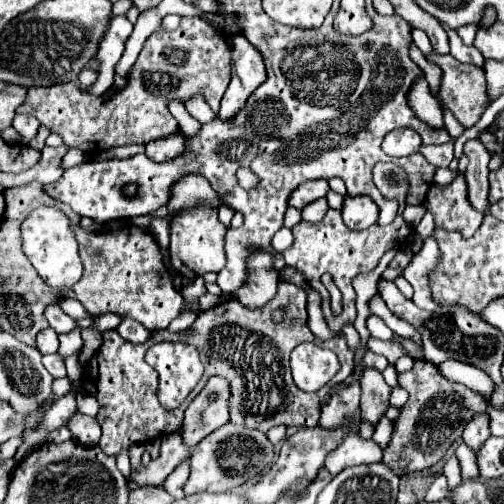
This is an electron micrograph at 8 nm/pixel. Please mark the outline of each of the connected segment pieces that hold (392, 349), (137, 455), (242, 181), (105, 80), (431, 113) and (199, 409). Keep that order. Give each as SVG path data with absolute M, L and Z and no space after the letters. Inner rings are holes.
M369 339L367 341L369 349L375 351L376 354L387 358L389 364L395 365L399 357L405 356L405 349L401 349L397 343L391 341L382 341L379 339Z
M133 444L128 449L131 468L136 469L141 464L141 458L145 452L145 446L143 444Z
M239 169L237 171L237 181L243 189L253 189L259 183L259 177L255 177L255 173L251 173L251 169Z
M117 15L115 19L111 19L107 33L103 35L103 39L99 43L97 59L101 61L101 73L95 81L95 85L89 87L91 95L103 95L113 85L115 63L121 59L125 41L129 39L131 31L133 31L133 23L125 15Z
M425 77L415 79L415 83L411 85L411 91L407 93L407 105L411 107L415 117L419 117L429 127L433 127L433 129L443 129L445 127L443 109L439 107L437 99L431 95Z
M213 375L203 391L185 409L183 439L185 443L199 443L203 437L229 423L229 399L231 387L225 377Z

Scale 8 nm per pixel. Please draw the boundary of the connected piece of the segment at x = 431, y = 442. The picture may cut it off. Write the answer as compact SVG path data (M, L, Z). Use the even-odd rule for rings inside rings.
M415 361L411 371L399 373L399 385L409 391L409 401L395 421L395 433L389 447L383 451L383 463L387 463L397 475L433 467L461 437L467 419L487 409L487 403L479 393L447 381L429 361Z

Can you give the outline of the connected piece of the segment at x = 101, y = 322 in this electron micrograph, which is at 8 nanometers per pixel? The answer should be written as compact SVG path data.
M105 313L101 317L95 319L95 325L101 329L101 331L107 331L107 329L117 329L119 323L123 321L121 315L115 315L115 313Z

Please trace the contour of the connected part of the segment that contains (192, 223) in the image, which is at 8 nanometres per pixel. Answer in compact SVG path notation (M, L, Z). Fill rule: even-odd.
M201 203L195 209L177 213L171 221L171 245L169 245L171 265L183 277L191 277L191 279L197 275L205 275L209 271L219 273L227 263L225 233L227 233L227 227L221 225L221 221L217 219L217 209L211 209L205 203Z

